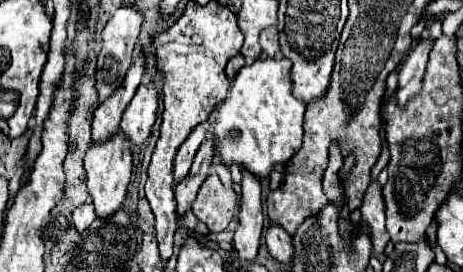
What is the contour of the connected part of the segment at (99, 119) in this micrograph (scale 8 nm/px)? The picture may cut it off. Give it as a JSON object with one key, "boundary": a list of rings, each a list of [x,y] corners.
{"boundary":[[[140,49],[134,65],[128,69],[122,85],[116,89],[116,93],[112,97],[108,97],[96,111],[94,111],[94,121],[92,121],[92,139],[94,141],[104,141],[108,137],[112,137],[118,129],[120,117],[130,101],[130,97],[134,95],[134,91],[138,89],[138,85],[142,83],[142,75],[144,75],[144,63],[146,63],[146,55]]]}

